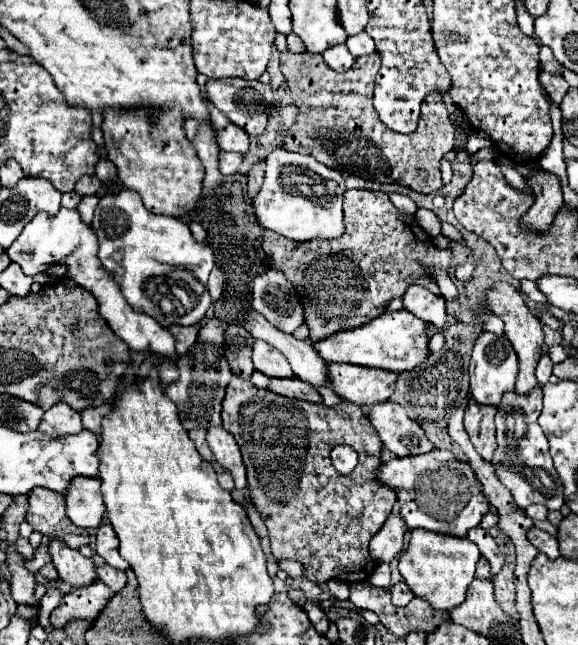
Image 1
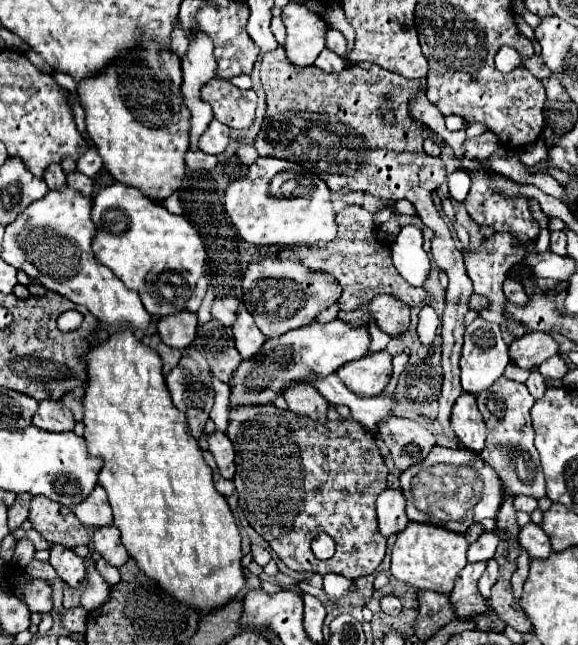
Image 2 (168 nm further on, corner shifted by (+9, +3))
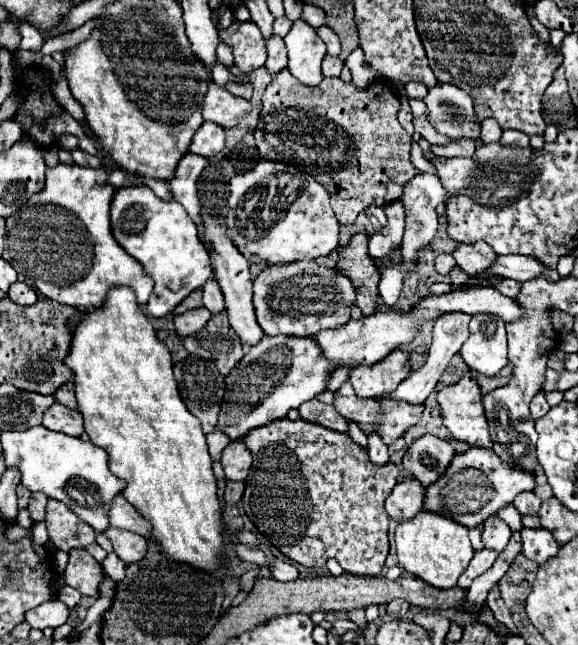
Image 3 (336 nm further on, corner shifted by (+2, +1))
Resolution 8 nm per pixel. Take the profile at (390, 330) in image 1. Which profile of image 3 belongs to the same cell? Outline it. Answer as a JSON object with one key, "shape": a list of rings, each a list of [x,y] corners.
{"shape":[[[264,335],[226,377],[226,393],[216,429],[226,433],[230,441],[240,441],[250,429],[270,425],[270,421],[286,417],[290,409],[298,409],[302,403],[322,393],[332,371],[334,365],[326,361],[320,347],[310,337]]]}

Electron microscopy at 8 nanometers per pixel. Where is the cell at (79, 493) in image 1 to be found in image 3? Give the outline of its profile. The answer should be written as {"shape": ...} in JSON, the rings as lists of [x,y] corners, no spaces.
{"shape":[[[118,495],[112,503],[110,525],[118,527],[118,529],[132,531],[132,533],[138,533],[146,539],[150,537],[150,523],[138,511],[134,511],[134,507],[122,495]]]}

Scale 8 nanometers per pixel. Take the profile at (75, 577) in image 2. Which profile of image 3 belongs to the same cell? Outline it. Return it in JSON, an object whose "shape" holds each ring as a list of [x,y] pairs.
{"shape":[[[74,549],[70,551],[70,561],[64,571],[64,581],[66,585],[74,587],[82,595],[96,597],[98,587],[104,581],[104,571],[102,565],[86,551],[86,549]]]}

